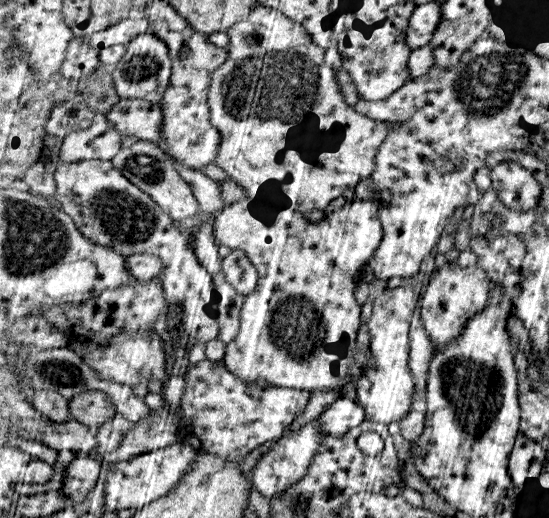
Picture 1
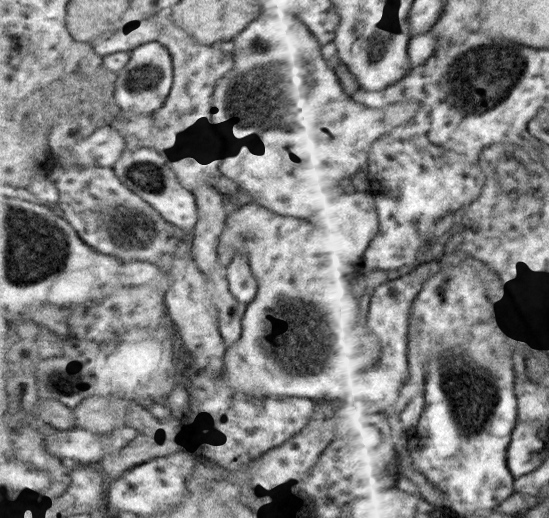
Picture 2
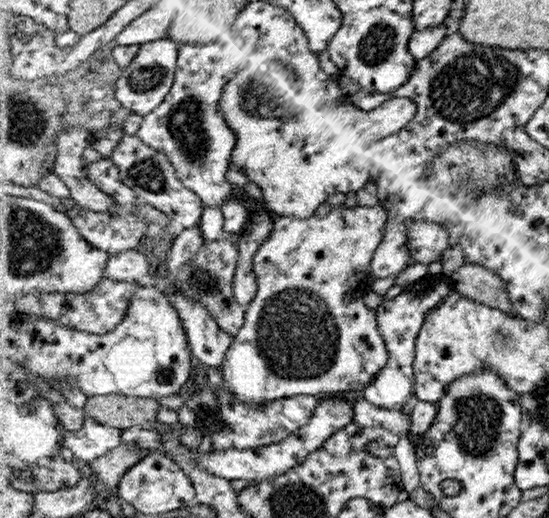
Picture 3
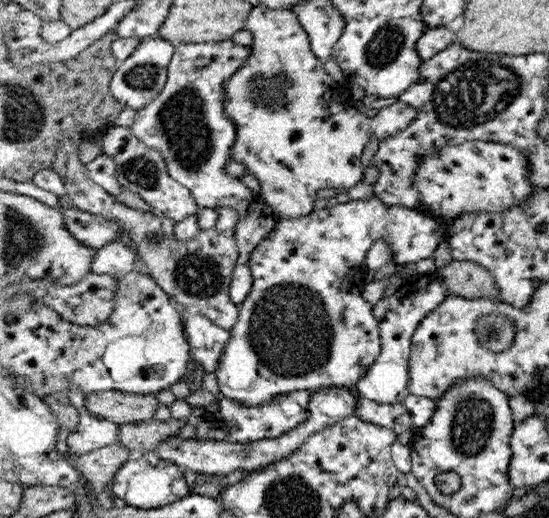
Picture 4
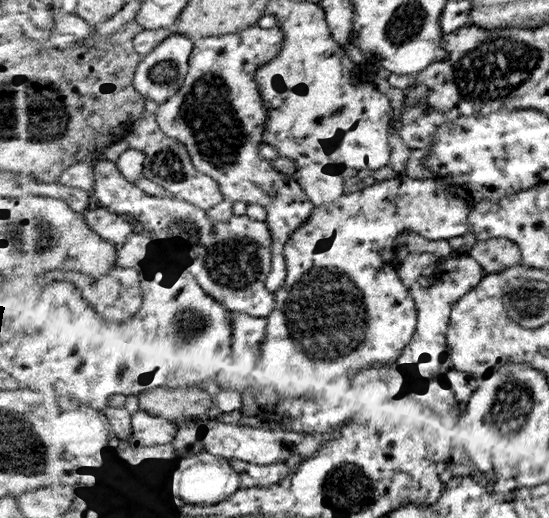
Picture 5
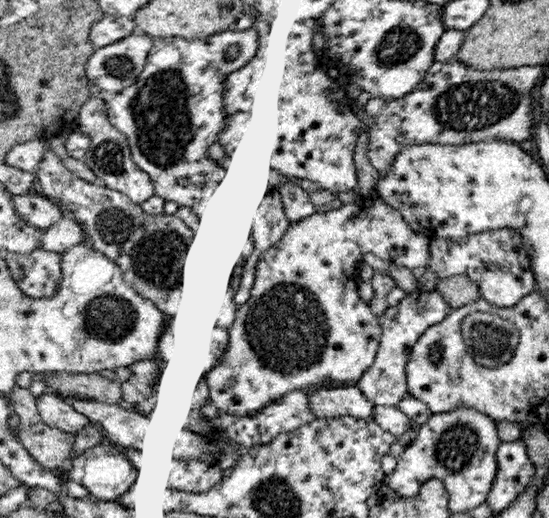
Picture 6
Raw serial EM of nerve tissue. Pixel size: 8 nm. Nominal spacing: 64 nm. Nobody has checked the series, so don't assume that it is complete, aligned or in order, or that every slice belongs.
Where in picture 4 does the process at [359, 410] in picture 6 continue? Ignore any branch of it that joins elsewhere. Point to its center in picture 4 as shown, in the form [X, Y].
[212, 457]

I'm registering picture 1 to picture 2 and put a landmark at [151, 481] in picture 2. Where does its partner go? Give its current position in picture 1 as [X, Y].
[149, 473]

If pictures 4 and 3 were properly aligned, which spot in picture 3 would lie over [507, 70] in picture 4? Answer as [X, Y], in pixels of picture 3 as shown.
[502, 66]

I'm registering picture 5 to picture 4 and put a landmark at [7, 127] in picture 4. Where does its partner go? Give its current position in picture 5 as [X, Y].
[32, 128]

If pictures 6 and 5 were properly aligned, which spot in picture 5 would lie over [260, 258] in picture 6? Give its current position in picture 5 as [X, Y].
[290, 245]

